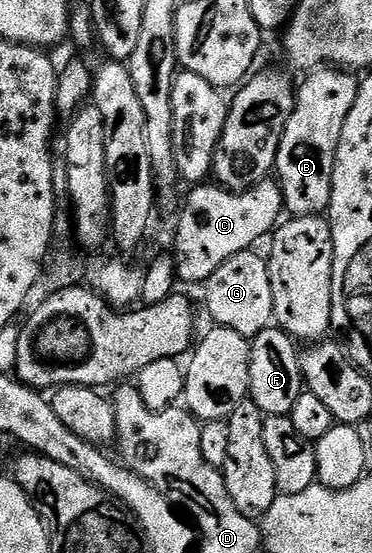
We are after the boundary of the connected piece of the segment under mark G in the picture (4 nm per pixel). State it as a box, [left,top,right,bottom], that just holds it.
[205,249,275,340]

